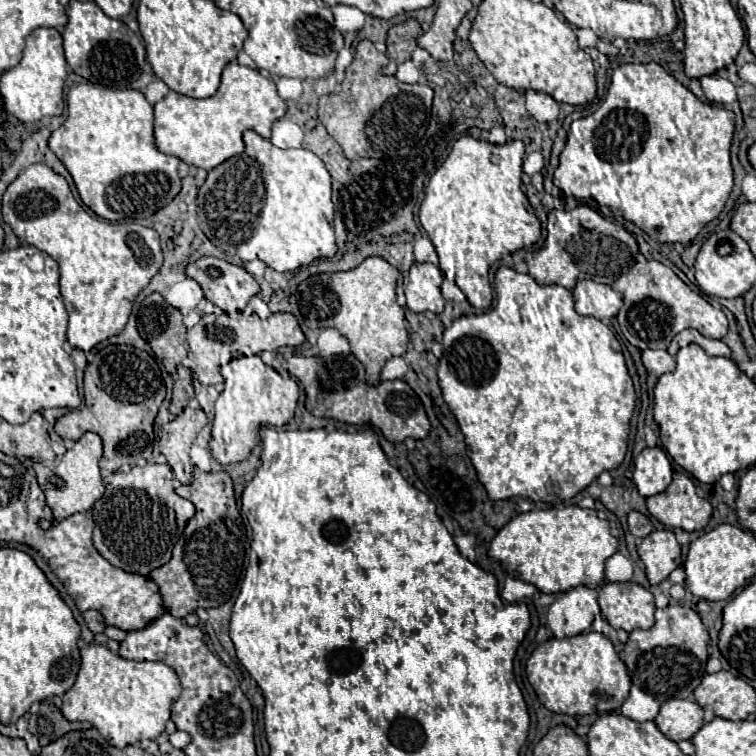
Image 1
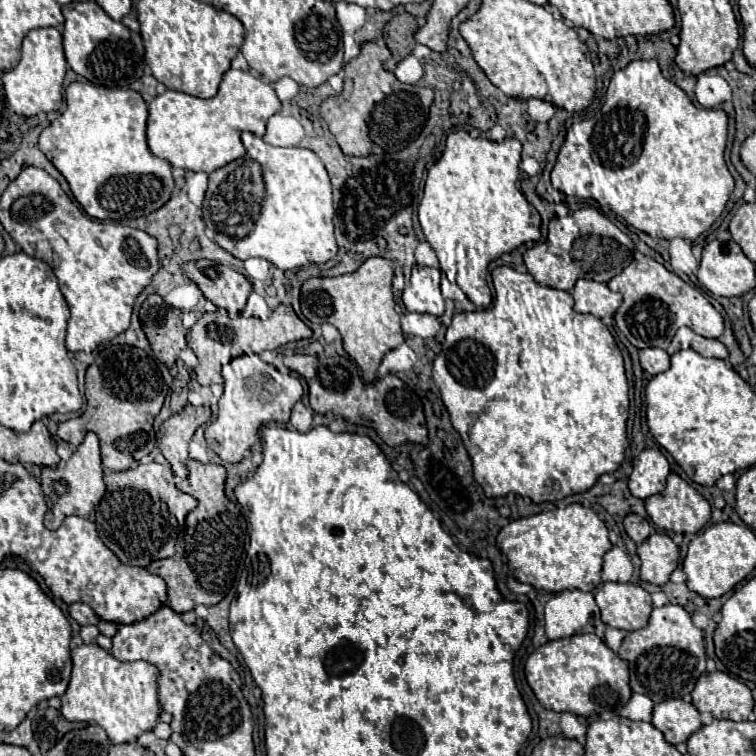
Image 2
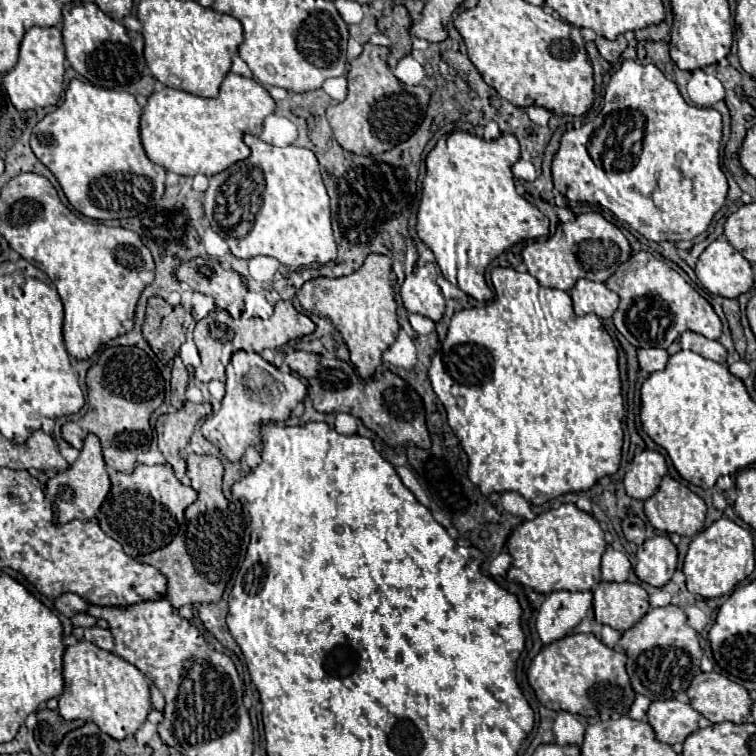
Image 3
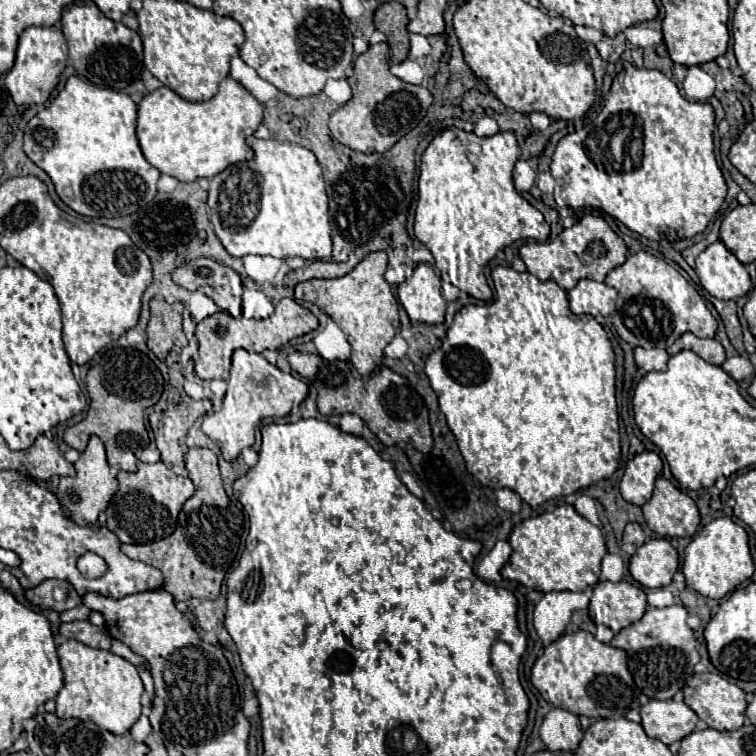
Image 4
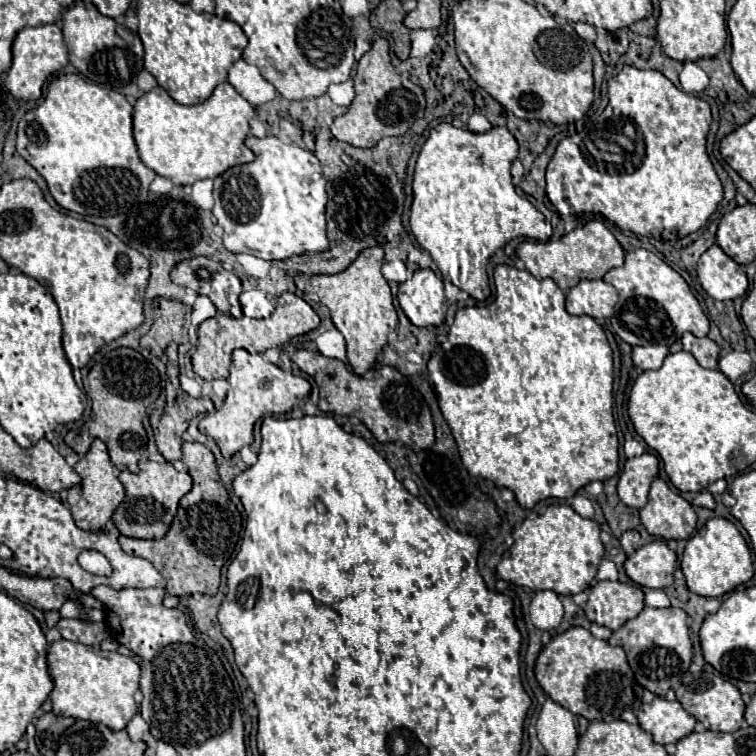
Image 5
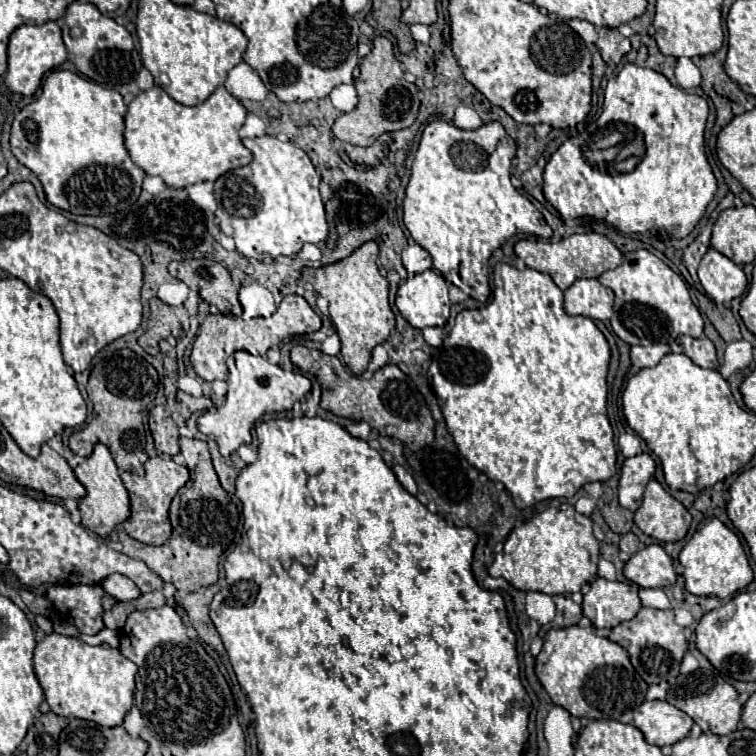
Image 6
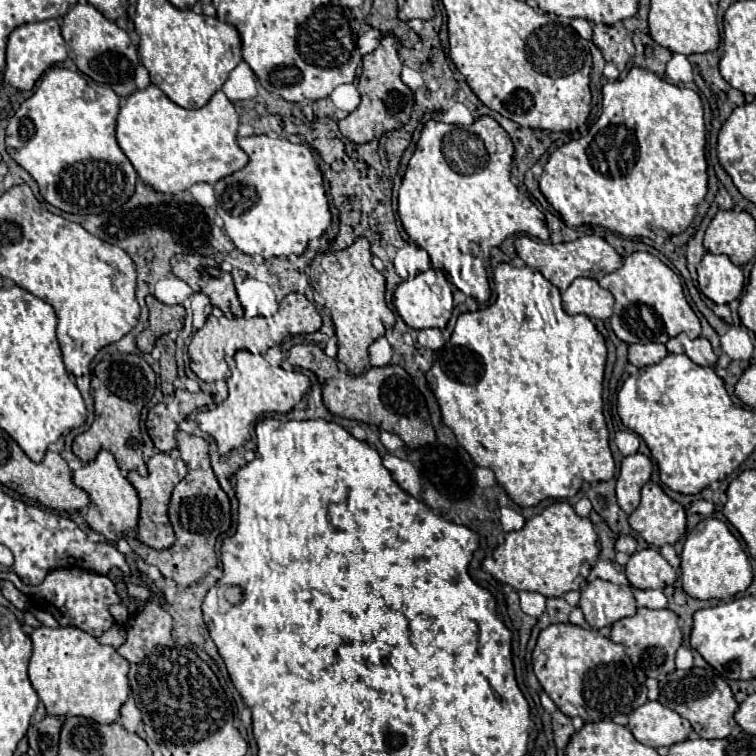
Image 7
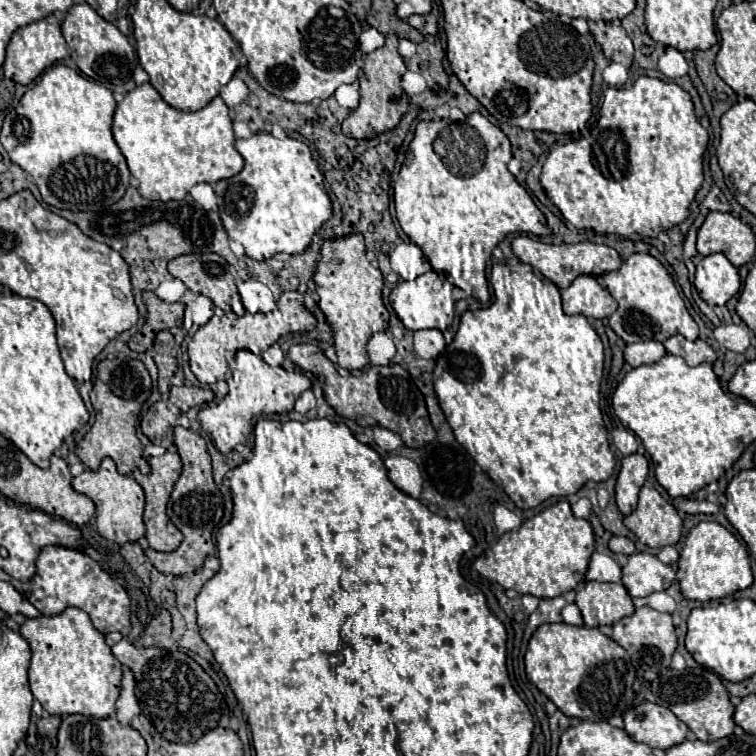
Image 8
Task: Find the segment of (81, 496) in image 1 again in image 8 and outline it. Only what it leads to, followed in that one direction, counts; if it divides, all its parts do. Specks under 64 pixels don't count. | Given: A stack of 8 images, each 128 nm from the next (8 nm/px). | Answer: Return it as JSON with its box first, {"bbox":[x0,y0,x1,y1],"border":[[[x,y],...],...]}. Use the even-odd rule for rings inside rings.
{"bbox":[72,458,144,544],"border":[[[104,458],[98,470],[84,470],[72,480],[72,488],[80,494],[86,494],[94,506],[96,506],[96,516],[94,524],[100,532],[110,542],[116,544],[126,544],[126,542],[136,542],[138,538],[144,536],[144,522],[142,522],[142,512],[144,512],[144,492],[140,484],[128,474],[120,474],[116,470],[116,464],[112,458]]]}

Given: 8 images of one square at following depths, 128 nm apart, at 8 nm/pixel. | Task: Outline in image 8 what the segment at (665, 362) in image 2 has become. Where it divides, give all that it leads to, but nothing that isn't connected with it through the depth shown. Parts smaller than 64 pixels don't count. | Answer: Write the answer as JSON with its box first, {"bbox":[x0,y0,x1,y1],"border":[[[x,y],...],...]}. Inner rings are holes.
{"bbox":[624,340,666,366],"border":[[[648,340],[648,342],[636,342],[636,344],[628,344],[624,350],[624,360],[630,366],[642,366],[642,364],[654,364],[658,362],[662,356],[666,354],[666,348],[656,342],[656,340]]]}

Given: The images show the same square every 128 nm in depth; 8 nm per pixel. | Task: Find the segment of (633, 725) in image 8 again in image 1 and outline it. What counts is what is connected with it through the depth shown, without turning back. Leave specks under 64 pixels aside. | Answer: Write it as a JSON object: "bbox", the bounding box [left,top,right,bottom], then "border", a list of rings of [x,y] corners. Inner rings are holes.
{"bbox":[656,698,704,742],"border":[[[672,698],[662,704],[660,714],[656,718],[656,726],[674,742],[690,740],[704,724],[702,716],[704,712],[696,702]]]}

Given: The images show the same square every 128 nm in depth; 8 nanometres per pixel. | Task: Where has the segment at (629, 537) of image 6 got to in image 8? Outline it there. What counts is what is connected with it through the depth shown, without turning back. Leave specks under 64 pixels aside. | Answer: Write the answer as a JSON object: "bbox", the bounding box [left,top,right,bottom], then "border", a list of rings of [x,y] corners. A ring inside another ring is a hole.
{"bbox":[610,536,634,554],"border":[[[614,536],[610,540],[610,550],[616,552],[616,554],[634,554],[634,542],[630,538],[624,538],[624,536]]]}

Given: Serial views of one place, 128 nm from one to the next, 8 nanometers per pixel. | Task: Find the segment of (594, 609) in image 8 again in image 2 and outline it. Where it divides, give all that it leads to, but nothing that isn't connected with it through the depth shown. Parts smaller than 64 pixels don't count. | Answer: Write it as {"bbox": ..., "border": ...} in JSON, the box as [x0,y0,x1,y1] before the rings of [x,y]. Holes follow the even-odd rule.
{"bbox":[594,582,652,630],"border":[[[604,582],[594,592],[602,622],[620,630],[638,630],[648,624],[652,612],[650,594],[638,584]]]}

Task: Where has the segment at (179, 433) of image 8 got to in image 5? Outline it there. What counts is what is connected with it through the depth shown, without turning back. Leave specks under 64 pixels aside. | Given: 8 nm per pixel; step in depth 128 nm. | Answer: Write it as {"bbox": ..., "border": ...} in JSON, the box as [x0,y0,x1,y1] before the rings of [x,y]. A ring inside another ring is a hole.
{"bbox":[118,442,242,596],"border":[[[184,442],[182,452],[182,462],[194,480],[194,488],[180,500],[176,520],[172,522],[168,534],[162,540],[136,540],[120,536],[118,542],[126,554],[154,564],[154,568],[166,578],[168,594],[190,596],[200,592],[214,596],[220,586],[222,566],[234,556],[242,526],[238,516],[228,510],[228,492],[218,476],[214,454],[198,442]]]}

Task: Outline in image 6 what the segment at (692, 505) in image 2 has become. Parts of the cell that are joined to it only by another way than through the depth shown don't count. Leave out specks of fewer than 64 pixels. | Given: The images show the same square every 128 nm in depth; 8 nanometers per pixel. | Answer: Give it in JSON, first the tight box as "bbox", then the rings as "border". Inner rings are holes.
{"bbox":[634,480,692,542],"border":[[[650,480],[644,492],[644,502],[634,514],[634,522],[644,534],[660,542],[676,542],[686,536],[692,516],[658,480]]]}

